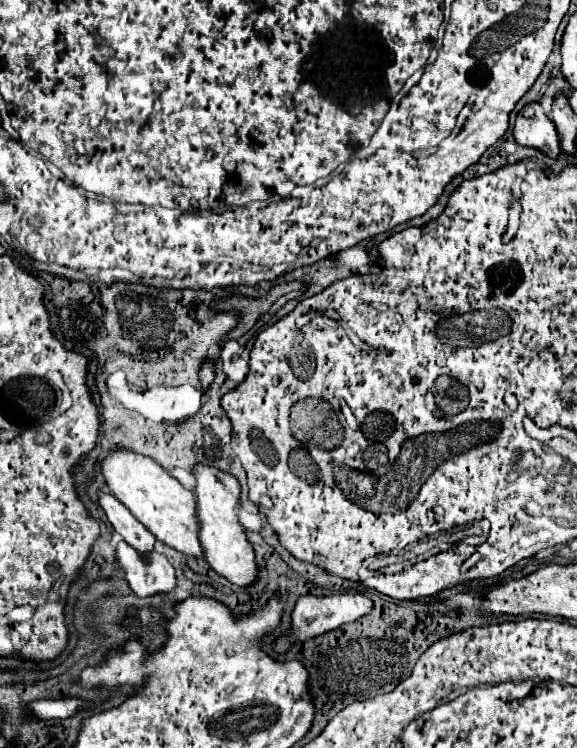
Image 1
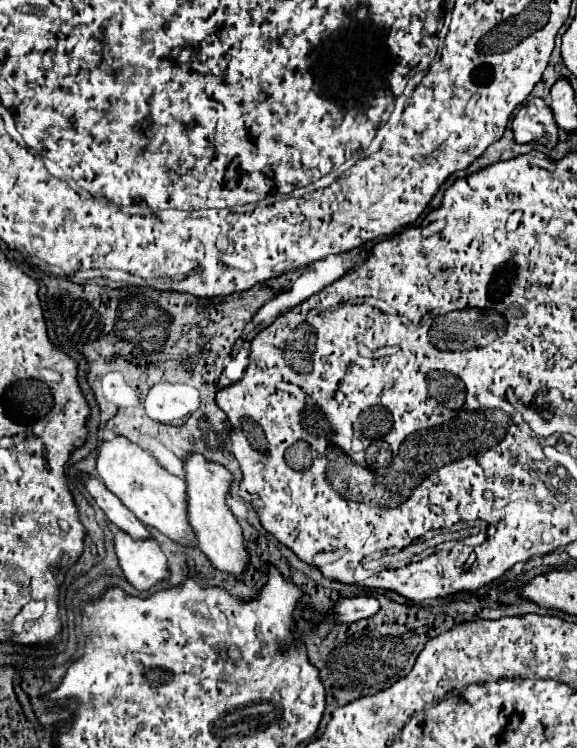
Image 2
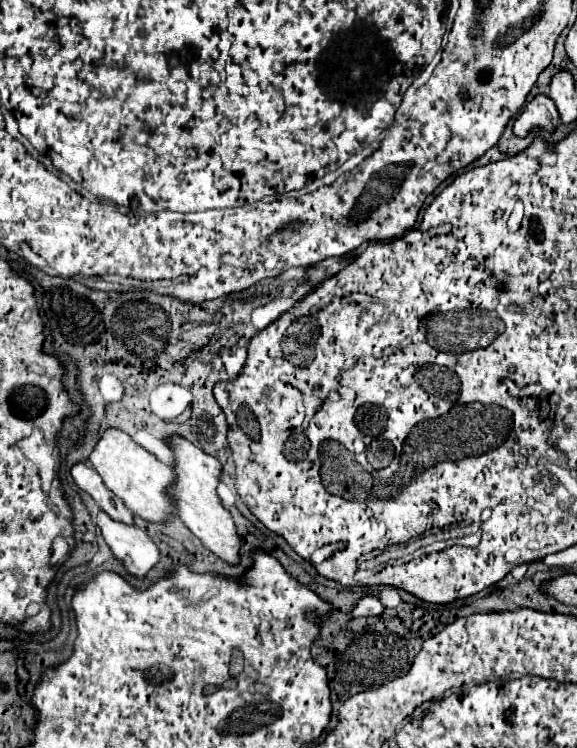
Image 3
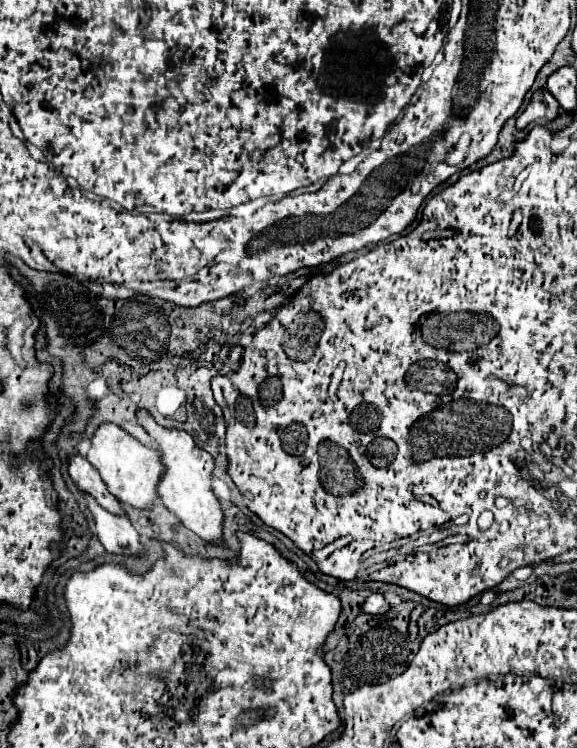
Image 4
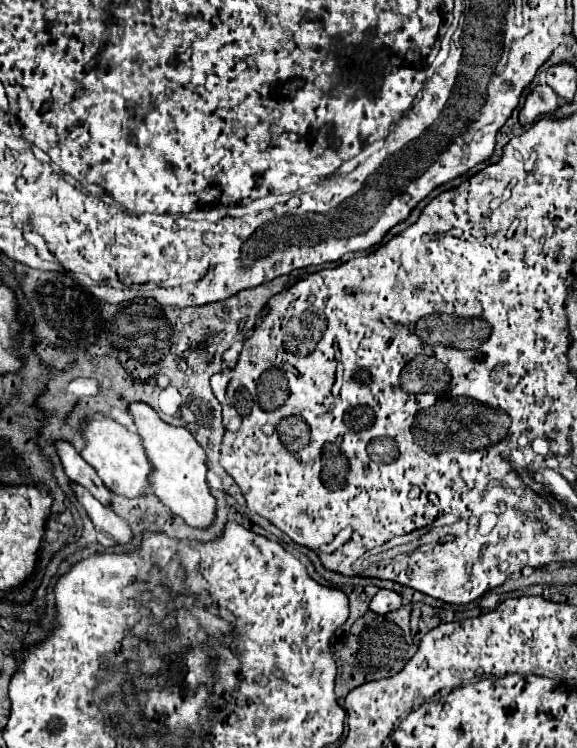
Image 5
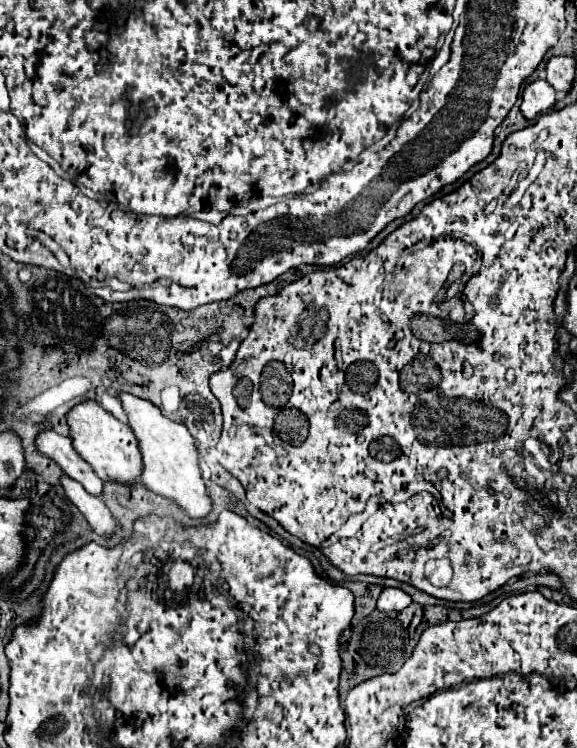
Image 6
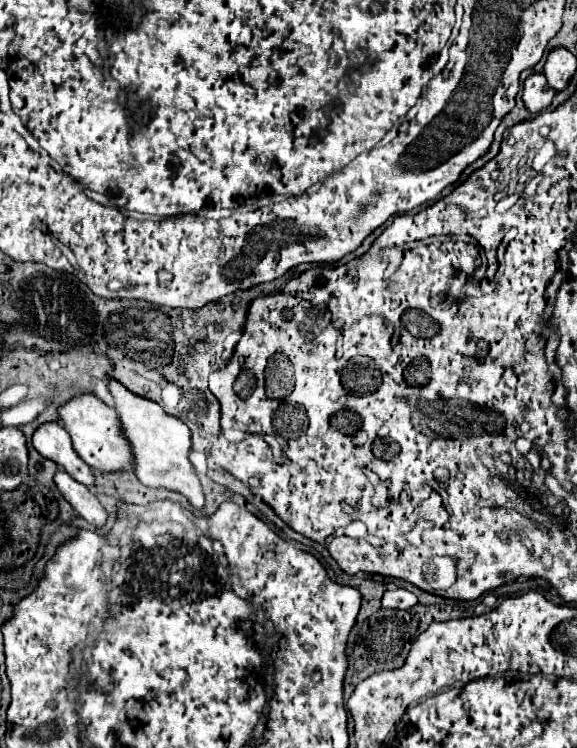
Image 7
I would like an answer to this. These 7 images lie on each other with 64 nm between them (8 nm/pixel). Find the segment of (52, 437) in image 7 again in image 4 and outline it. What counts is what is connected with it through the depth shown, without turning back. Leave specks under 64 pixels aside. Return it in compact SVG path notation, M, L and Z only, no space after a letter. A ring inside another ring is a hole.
M72 456L70 458L70 466L68 472L72 476L72 480L78 484L78 488L82 488L86 494L90 494L104 510L116 514L116 516L126 516L126 512L122 510L120 502L108 492L106 484L102 482L100 474L96 472L96 468L92 468L88 464L86 458L82 456Z

